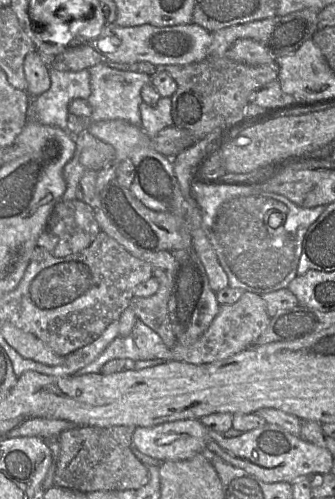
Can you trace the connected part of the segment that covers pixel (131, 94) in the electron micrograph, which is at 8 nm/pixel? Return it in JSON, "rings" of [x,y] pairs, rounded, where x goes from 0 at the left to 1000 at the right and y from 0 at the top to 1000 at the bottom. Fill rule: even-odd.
{"rings":[[[301,124],[263,136],[269,146],[272,188],[263,204],[275,212],[272,242],[367,240],[406,253],[421,253],[418,208],[424,206],[421,178],[448,166],[454,154],[427,144],[370,142],[328,134]]]}

